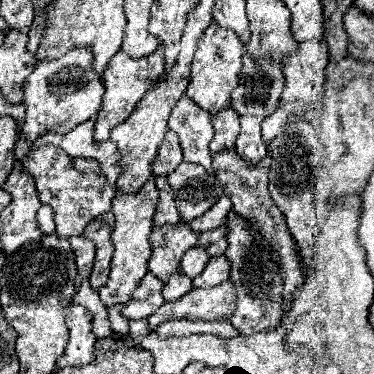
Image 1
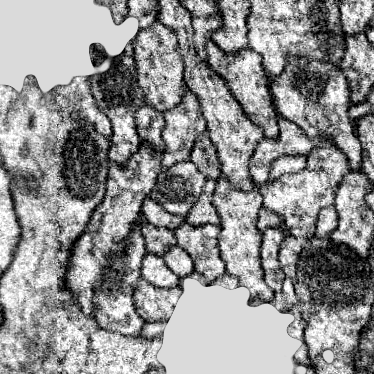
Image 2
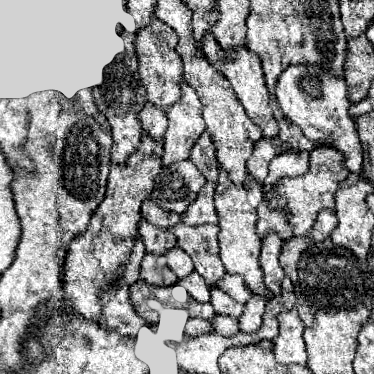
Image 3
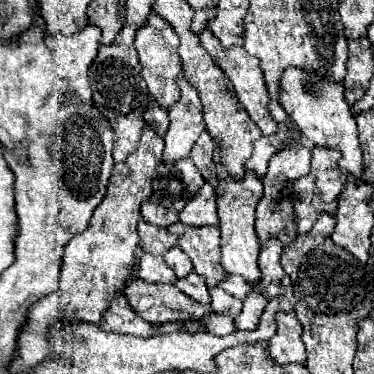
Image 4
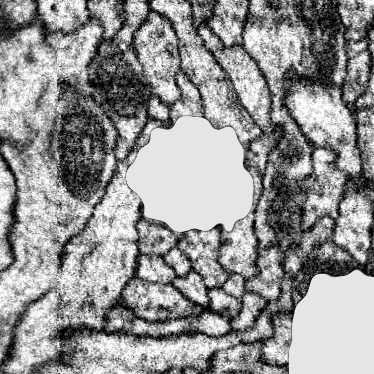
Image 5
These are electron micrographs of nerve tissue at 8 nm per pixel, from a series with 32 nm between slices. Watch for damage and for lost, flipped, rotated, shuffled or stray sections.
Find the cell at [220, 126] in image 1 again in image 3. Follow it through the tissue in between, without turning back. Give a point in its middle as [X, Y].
[154, 125]

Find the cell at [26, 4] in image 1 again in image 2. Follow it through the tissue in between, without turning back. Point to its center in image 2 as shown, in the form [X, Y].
[357, 4]

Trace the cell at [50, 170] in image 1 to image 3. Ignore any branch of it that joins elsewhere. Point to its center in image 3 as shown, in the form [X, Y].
[302, 198]

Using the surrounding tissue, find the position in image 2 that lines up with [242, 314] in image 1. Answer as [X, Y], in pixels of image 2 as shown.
[131, 314]

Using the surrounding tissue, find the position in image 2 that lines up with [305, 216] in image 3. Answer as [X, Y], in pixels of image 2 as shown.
[305, 216]

